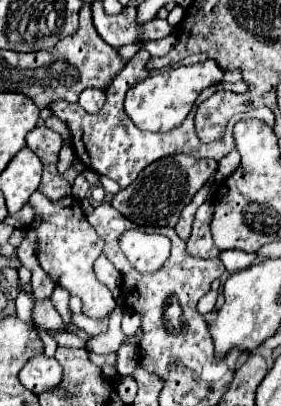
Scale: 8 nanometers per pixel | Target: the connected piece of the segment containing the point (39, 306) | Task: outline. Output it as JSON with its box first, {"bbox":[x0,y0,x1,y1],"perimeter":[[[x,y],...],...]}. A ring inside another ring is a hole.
{"bbox":[33,299,65,331],"perimeter":[[[45,299],[45,301],[35,301],[33,319],[35,319],[35,323],[37,323],[41,329],[53,329],[53,331],[57,331],[57,329],[63,329],[63,327],[65,327],[65,323],[61,321],[59,313],[55,311],[55,307],[51,305],[49,299]]]}

